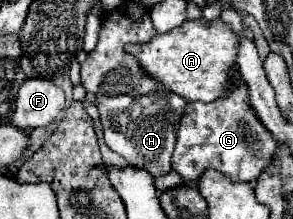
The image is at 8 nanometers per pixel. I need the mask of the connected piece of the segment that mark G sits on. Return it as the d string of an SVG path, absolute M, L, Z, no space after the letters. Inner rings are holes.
M242 79L236 81L236 89L212 103L188 103L180 121L178 141L172 155L172 169L182 175L186 183L196 183L206 169L226 173L232 181L254 183L256 177L268 167L276 153L276 141L266 127L258 121L248 107L248 89Z

